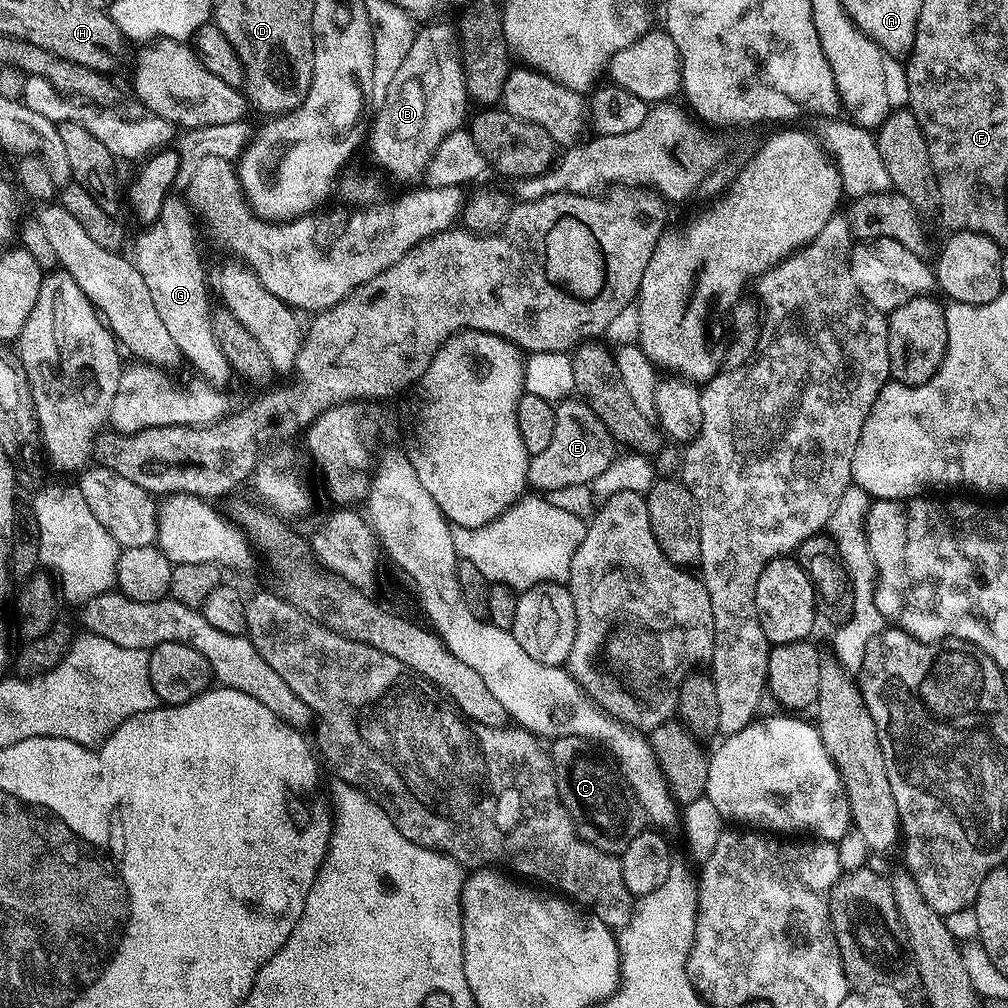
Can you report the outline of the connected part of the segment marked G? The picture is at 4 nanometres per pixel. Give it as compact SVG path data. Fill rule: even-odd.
M178 196L168 197L158 219L142 230L136 242L134 263L181 357L187 363L189 361L210 385L218 388L226 385L234 373L214 337L212 305L208 300L204 268L196 248L192 212L189 205L181 200Z

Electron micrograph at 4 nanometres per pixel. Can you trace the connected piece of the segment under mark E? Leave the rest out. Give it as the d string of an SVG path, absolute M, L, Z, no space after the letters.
M568 398L557 403L555 410L554 435L550 437L550 446L528 461L527 487L540 494L549 494L575 484L591 485L618 456L618 444L584 401Z

